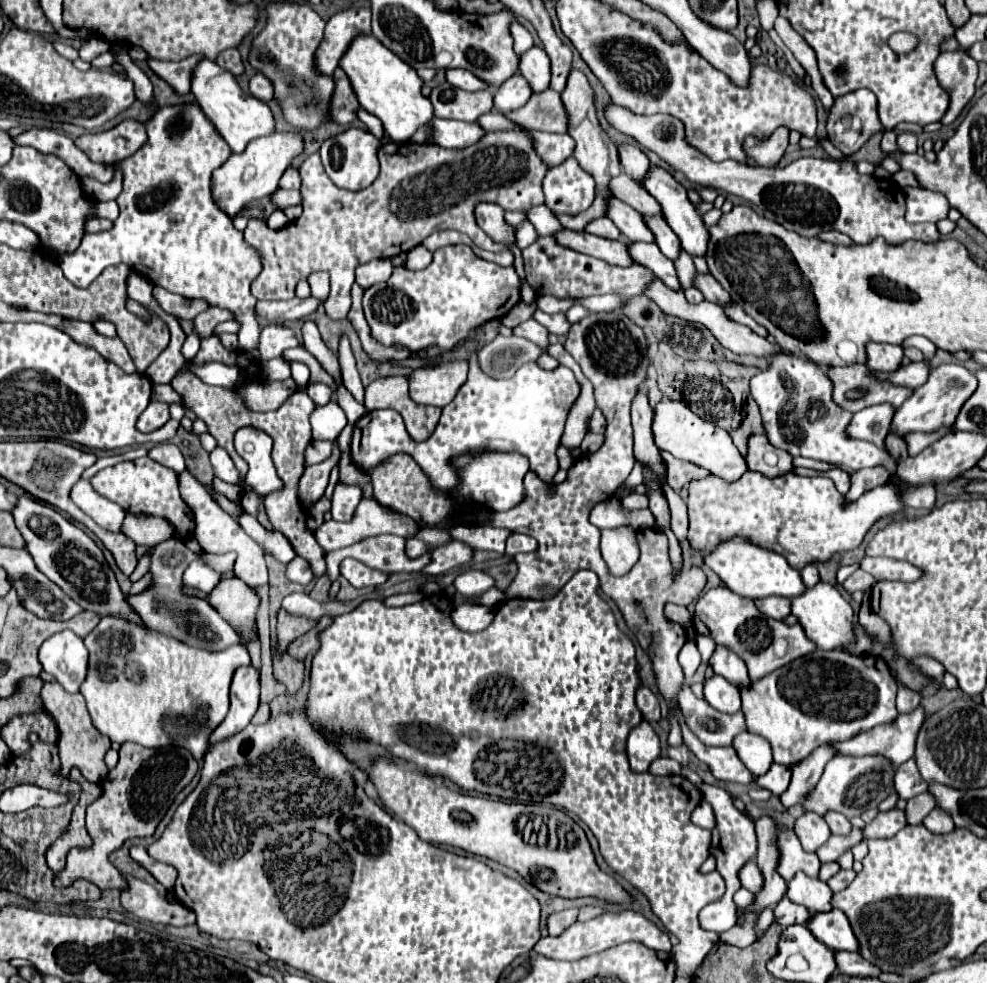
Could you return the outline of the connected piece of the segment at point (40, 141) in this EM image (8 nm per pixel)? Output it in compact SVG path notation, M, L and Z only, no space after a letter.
M29 129L21 135L13 137L15 145L29 145L39 149L41 153L53 153L63 159L77 175L81 177L97 177L101 183L109 183L113 177L113 167L93 163L75 143L73 139L51 131L51 129Z

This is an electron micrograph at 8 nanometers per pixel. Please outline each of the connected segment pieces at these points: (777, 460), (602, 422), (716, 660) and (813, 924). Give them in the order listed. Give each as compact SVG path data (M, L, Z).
M755 435L749 439L749 469L759 471L765 477L779 477L793 471L793 457L783 449L775 449L765 435Z
M596 408L590 419L590 431L594 433L604 433L606 428L606 419L601 410Z
M717 647L713 657L711 657L711 665L713 665L713 671L719 673L721 677L725 677L729 683L733 683L735 687L749 687L749 677L747 677L747 667L741 659L733 657L733 659L727 659L727 649L723 647Z
M831 909L829 913L815 913L807 927L833 951L859 951L859 941L853 935L847 917L839 909Z

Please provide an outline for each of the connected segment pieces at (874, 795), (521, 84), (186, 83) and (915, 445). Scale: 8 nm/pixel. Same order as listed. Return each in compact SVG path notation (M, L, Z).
M837 755L825 765L825 771L817 787L813 789L809 799L803 801L803 809L815 811L819 815L825 815L827 809L831 809L831 811L843 813L845 817L857 817L865 809L877 807L887 795L893 793L893 777L895 777L895 765L887 757Z
M521 73L509 77L497 91L495 91L495 109L499 113L509 113L523 107L531 97L531 87L523 79Z
M191 55L183 61L155 61L155 59L149 59L149 67L161 77L165 79L179 95L187 93L191 89L191 75L193 75L193 69L195 65L199 65L199 61L203 59L203 55Z
M943 429L943 433L909 433L909 437L905 439L907 445L909 445L909 455L915 455L915 453L921 453L923 447L935 443L935 439L939 439L941 435L945 435L947 429Z

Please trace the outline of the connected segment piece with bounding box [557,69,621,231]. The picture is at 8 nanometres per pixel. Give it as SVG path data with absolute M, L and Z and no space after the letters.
M573 69L569 73L569 79L567 79L567 87L565 91L561 93L563 97L563 105L567 105L567 113L571 113L571 129L569 129L569 135L575 139L575 159L579 161L579 165L595 179L595 187L597 187L597 195L595 195L595 201L593 205L579 213L579 215L571 215L571 217L559 217L557 219L561 221L561 225L565 225L565 229L571 229L571 231L583 231L587 227L589 221L593 219L599 219L607 213L607 207L609 207L609 199L613 197L611 195L611 189L609 189L609 181L613 177L617 177L621 173L621 165L619 165L619 155L617 155L617 147L615 143L605 135L605 131L601 129L599 121L597 121L597 109L595 109L595 103L593 103L593 91L589 87L589 81L587 77Z

